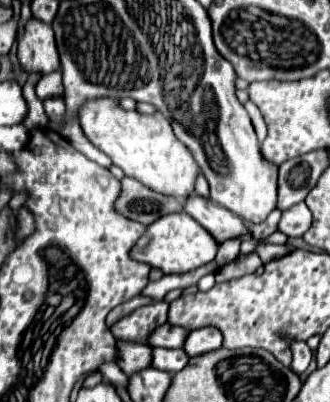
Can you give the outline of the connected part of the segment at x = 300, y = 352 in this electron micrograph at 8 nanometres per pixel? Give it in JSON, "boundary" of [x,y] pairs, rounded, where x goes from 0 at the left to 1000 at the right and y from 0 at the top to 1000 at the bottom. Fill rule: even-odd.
{"boundary":[[[882,851],[882,871],[888,871],[882,920],[912,935],[912,930],[930,920],[948,881],[942,881],[942,871],[936,871],[936,861],[930,861],[924,851]]]}

